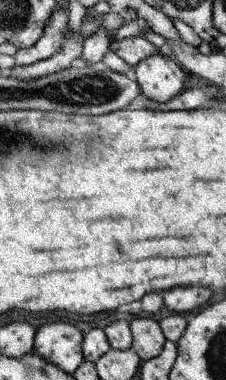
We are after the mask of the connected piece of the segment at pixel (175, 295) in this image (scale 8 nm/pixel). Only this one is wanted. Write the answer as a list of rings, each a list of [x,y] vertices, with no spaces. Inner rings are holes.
[[[172,287],[164,291],[163,305],[166,309],[180,314],[184,311],[194,311],[202,307],[210,299],[210,289],[206,287]]]

